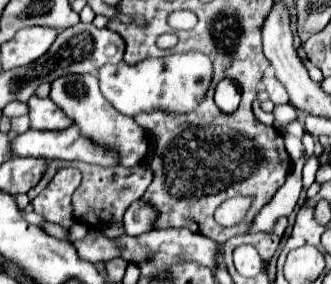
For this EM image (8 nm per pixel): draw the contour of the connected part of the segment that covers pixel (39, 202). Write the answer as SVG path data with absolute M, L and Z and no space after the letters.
M63 169L49 181L47 189L43 189L31 203L35 213L43 215L51 223L59 223L69 229L75 223L71 195L81 185L81 173L77 169Z

